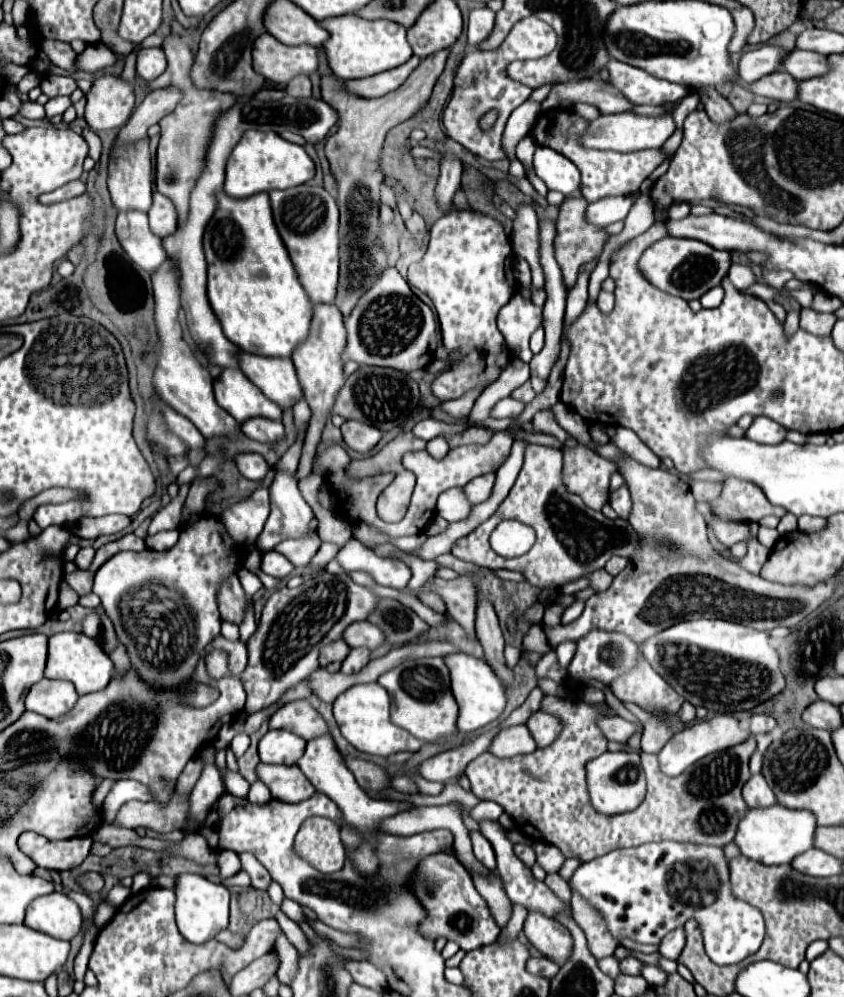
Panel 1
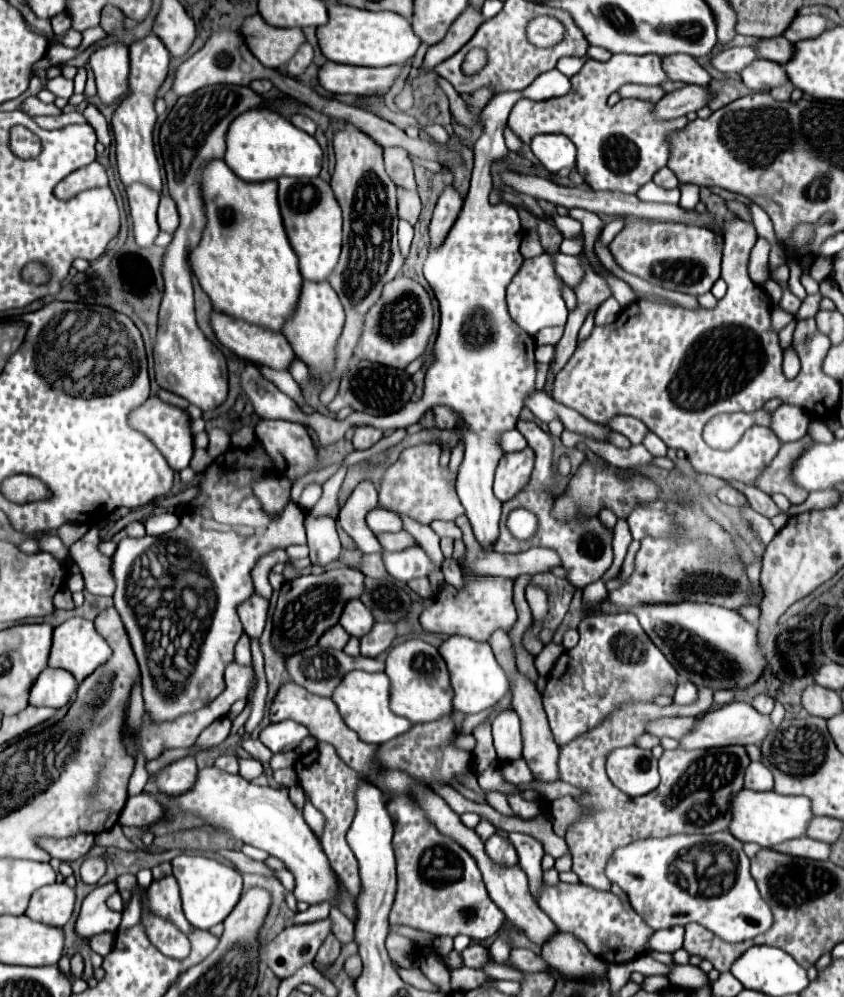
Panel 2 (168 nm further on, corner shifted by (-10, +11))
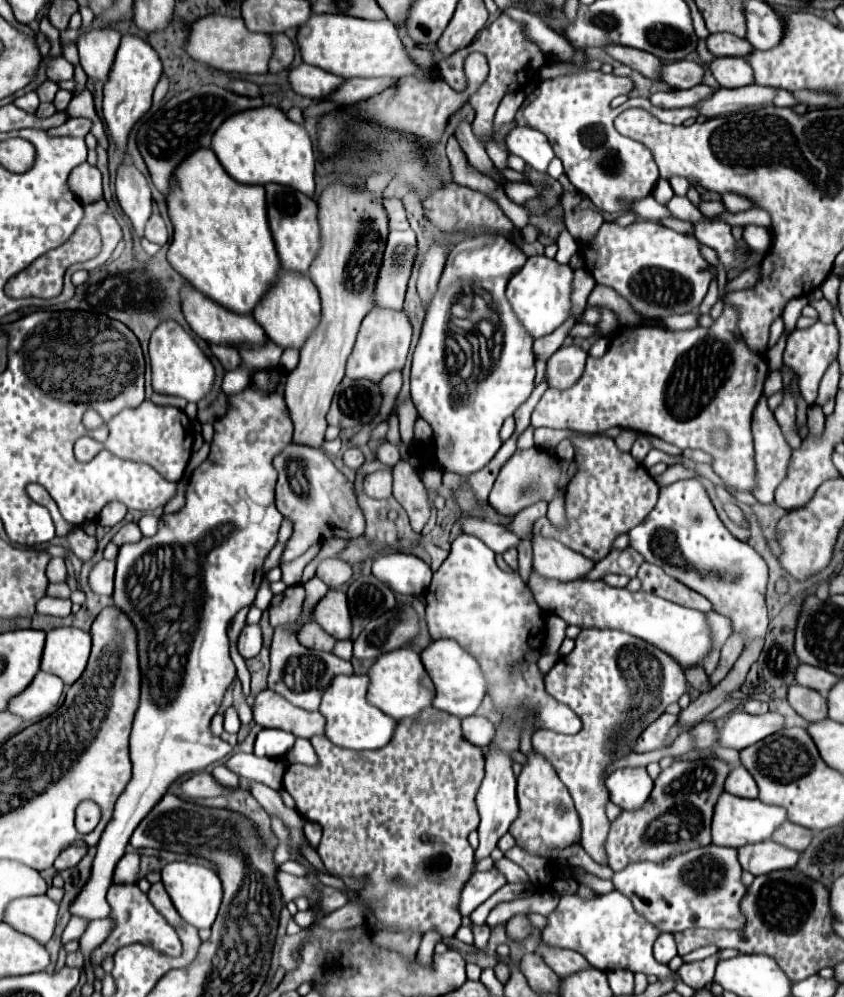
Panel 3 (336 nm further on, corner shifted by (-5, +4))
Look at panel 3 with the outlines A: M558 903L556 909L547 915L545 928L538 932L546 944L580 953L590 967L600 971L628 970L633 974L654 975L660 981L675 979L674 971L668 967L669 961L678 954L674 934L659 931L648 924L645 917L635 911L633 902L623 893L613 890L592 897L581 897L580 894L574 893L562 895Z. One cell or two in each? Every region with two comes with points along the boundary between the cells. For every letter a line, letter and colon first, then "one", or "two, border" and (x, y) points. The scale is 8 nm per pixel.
A: two, border (662, 932), (654, 940), (651, 950), (656, 960), (667, 965)

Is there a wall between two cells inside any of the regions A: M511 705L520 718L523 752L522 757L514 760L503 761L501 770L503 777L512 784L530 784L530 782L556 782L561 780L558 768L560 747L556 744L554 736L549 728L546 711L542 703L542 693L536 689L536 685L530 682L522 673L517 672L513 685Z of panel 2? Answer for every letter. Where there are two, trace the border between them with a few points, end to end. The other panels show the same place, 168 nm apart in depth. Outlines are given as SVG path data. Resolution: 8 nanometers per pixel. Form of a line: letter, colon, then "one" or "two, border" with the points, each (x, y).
A: two, border (523, 757), (528, 768), (533, 779)

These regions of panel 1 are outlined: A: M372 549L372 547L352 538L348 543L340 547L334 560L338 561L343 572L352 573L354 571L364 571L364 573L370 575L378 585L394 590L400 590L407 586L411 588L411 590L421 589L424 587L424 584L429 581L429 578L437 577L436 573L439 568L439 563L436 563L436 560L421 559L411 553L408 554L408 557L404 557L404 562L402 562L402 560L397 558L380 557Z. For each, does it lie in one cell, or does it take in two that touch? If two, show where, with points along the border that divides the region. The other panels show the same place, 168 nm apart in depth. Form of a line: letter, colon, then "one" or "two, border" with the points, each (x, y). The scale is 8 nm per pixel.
A: two, border (403, 562), (411, 573), (407, 582), (408, 585)

